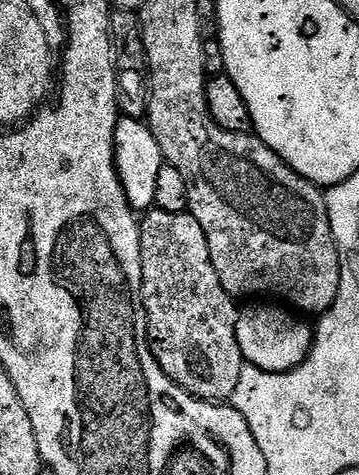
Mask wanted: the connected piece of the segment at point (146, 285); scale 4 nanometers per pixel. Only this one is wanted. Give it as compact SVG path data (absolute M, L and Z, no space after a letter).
M159 207L144 213L141 226L141 297L147 314L149 345L159 366L183 390L200 400L232 401L239 374L246 367L237 341L238 301L223 290L211 262L207 234L189 211L168 212Z

